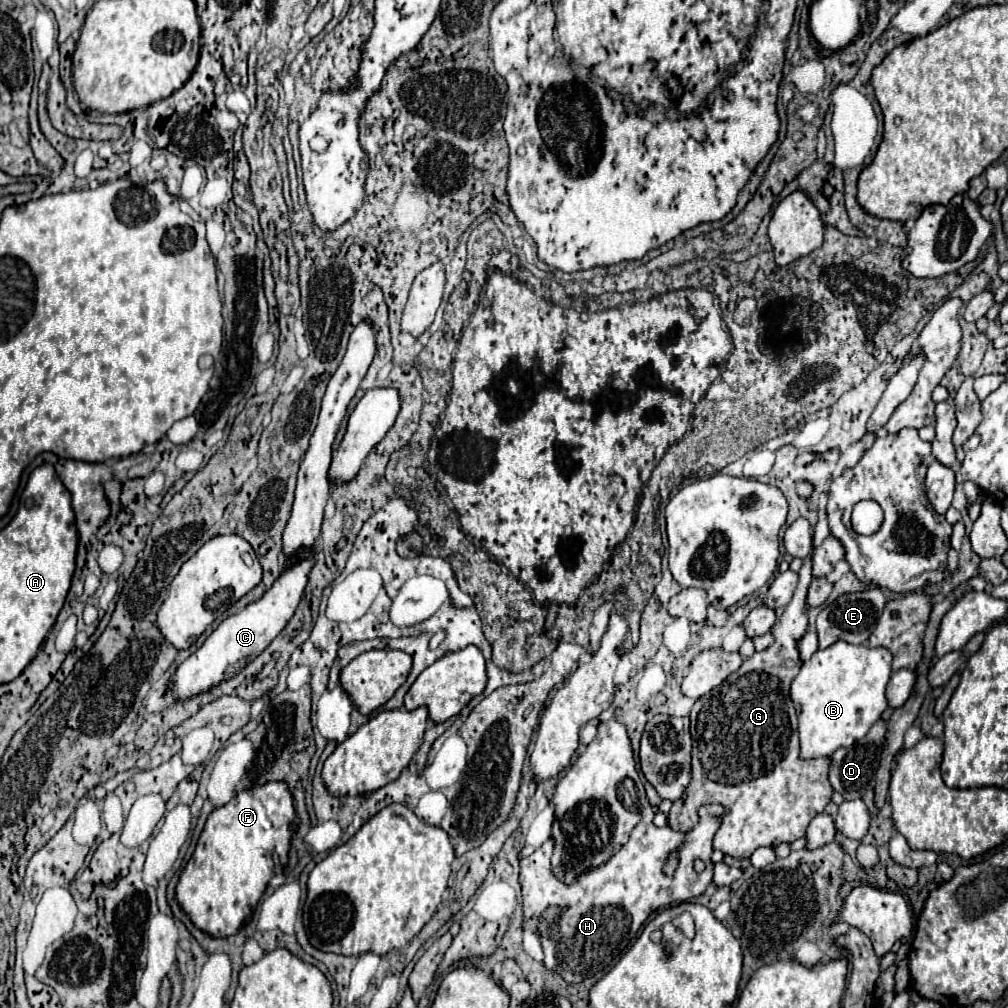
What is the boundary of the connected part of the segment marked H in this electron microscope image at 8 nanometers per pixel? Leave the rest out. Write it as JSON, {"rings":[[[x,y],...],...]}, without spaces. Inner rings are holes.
{"rings":[[[720,803],[702,805],[696,827],[686,833],[676,833],[666,827],[656,827],[652,823],[654,807],[648,805],[642,819],[630,833],[628,843],[622,845],[622,849],[604,865],[576,877],[572,885],[556,881],[556,875],[552,873],[552,839],[538,847],[530,857],[522,857],[520,885],[524,901],[524,925],[540,937],[544,965],[562,975],[564,981],[580,983],[608,965],[614,965],[614,961],[628,951],[638,935],[638,929],[652,913],[670,907],[672,903],[692,901],[694,897],[702,895],[712,883],[712,839],[716,829],[720,829],[724,813],[728,813],[728,809]],[[672,851],[680,853],[680,861],[676,871],[666,875],[664,863]],[[694,859],[702,859],[706,863],[702,873],[694,871]]]}

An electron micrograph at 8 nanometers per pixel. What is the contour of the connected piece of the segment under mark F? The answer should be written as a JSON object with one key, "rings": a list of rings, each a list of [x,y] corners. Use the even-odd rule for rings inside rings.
{"rings":[[[284,781],[244,789],[226,805],[216,807],[176,885],[176,899],[192,923],[212,937],[236,935],[270,879],[284,873],[298,823],[294,797]]]}

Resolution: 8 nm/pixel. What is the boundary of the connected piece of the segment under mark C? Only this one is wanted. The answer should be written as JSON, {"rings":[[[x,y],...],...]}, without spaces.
{"rings":[[[302,551],[300,559],[304,559],[292,569],[282,571],[282,575],[276,579],[270,591],[264,593],[262,599],[250,603],[240,613],[222,621],[218,629],[204,641],[204,645],[176,669],[170,681],[170,697],[174,701],[188,701],[200,693],[208,693],[208,689],[220,685],[222,681],[228,681],[228,677],[236,677],[236,673],[240,673],[244,665],[254,661],[272,643],[272,639],[284,629],[300,603],[300,597],[308,583],[308,573],[314,565],[312,555],[312,551]]]}

